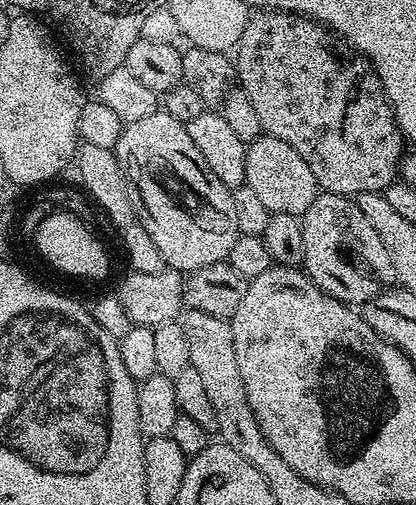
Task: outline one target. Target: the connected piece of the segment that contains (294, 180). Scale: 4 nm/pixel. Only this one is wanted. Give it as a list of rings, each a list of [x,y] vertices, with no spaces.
[[[262,134],[247,145],[245,185],[252,189],[258,198],[265,203],[269,213],[290,213],[302,216],[316,200],[319,188],[310,166],[292,146],[282,139]]]

